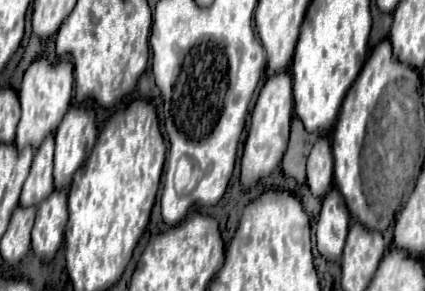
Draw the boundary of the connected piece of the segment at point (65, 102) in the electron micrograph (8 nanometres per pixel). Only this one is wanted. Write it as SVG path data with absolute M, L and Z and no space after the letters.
M42 56L30 64L18 94L22 104L22 118L16 132L18 150L24 150L26 146L32 146L34 150L38 150L38 146L42 144L42 138L46 138L46 134L56 132L66 110L72 104L72 86L74 86L74 76L72 76L72 64L68 60L58 60L56 64L50 64Z

